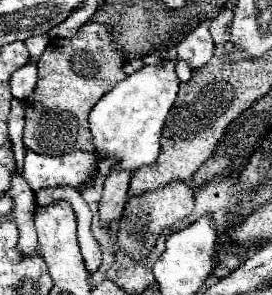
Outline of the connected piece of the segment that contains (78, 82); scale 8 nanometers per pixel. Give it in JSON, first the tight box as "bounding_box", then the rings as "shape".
{"bounding_box":[24,21,126,155],"shape":[[[88,21],[70,39],[50,39],[46,51],[40,57],[42,59],[38,61],[36,89],[28,99],[24,99],[24,111],[26,111],[24,145],[30,151],[36,151],[40,155],[66,155],[68,151],[94,151],[92,133],[88,127],[88,115],[104,93],[108,93],[118,81],[126,79],[126,73],[122,71],[126,57],[120,49],[116,49],[112,31],[106,25]]]}

